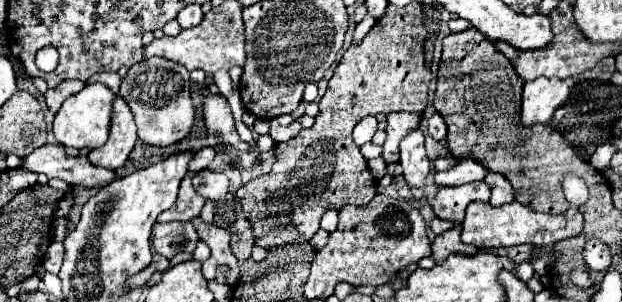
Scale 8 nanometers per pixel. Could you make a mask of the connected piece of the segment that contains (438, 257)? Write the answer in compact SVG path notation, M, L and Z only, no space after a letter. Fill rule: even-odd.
M454 225L452 229L436 235L436 239L432 241L432 259L436 261L436 265L440 261L446 261L446 257L452 253L476 253L478 251L474 245L462 243L460 233L462 233L462 225Z

